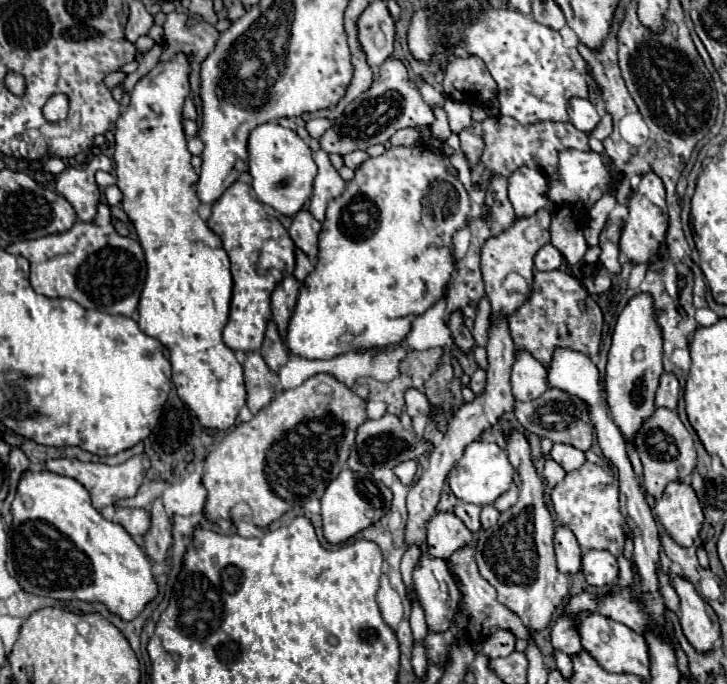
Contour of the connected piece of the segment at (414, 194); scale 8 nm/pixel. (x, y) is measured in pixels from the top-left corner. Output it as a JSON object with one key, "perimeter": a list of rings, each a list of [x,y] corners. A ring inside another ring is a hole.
{"perimeter":[[[392,146],[382,156],[368,158],[356,170],[356,176],[354,176],[354,180],[348,182],[346,192],[340,198],[334,198],[328,204],[326,220],[322,222],[322,230],[318,234],[316,266],[304,278],[294,314],[288,322],[284,344],[286,344],[290,354],[300,356],[300,358],[308,358],[308,360],[330,360],[330,358],[334,358],[338,354],[346,354],[346,352],[366,352],[366,350],[380,350],[380,348],[394,346],[394,344],[398,344],[406,338],[406,334],[410,332],[412,320],[416,316],[424,314],[428,308],[432,308],[438,302],[438,298],[444,294],[444,288],[450,282],[450,274],[454,270],[454,260],[452,260],[452,254],[450,254],[450,238],[456,230],[460,230],[466,224],[466,214],[470,210],[470,198],[468,198],[466,188],[462,186],[462,182],[458,178],[448,174],[446,166],[448,166],[448,160],[444,156],[440,156],[440,154],[436,156],[424,146],[416,146],[416,148],[404,148],[404,146],[396,148],[396,146]]]}

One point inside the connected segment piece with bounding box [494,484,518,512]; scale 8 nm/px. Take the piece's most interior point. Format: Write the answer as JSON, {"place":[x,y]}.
{"place":[507,500]}

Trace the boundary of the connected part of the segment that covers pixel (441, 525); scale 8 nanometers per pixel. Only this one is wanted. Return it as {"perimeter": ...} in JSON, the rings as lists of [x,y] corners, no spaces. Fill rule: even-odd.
{"perimeter":[[[452,512],[434,514],[426,526],[428,552],[436,558],[448,560],[458,548],[472,542],[472,532]]]}

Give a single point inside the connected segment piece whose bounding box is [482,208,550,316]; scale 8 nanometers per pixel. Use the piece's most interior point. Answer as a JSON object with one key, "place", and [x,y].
{"place":[510,251]}

